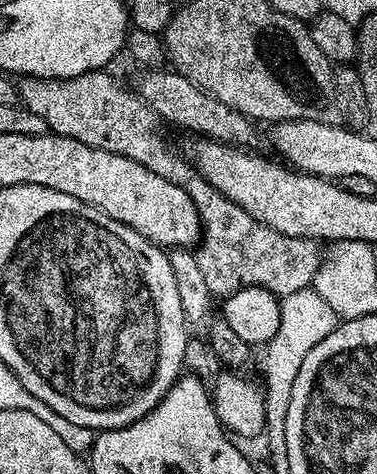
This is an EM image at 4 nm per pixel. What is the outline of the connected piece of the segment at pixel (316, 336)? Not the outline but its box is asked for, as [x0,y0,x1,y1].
[262,287,337,437]

